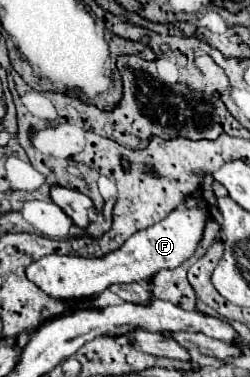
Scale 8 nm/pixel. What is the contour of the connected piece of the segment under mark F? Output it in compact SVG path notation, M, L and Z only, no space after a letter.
M197 200L195 206L173 210L161 222L149 226L147 230L135 232L129 240L125 240L121 248L105 256L83 258L83 256L49 254L31 262L25 268L25 274L33 284L37 284L51 298L61 298L61 300L75 300L75 298L81 300L109 288L111 284L141 282L151 278L155 272L163 268L177 268L181 262L191 258L203 236L203 226L207 216L209 216L209 206Z

